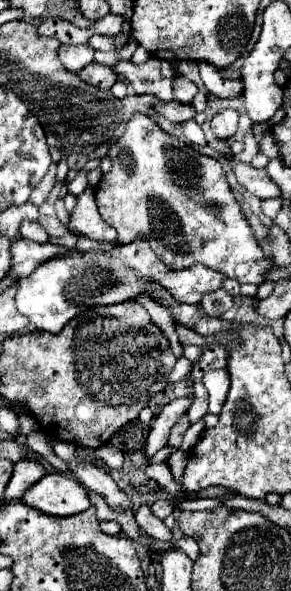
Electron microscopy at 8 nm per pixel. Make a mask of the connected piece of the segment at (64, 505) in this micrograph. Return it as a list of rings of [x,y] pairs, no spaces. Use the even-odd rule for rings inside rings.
[[[46,474],[30,486],[22,502],[50,516],[74,516],[90,508],[86,488],[72,474]]]

